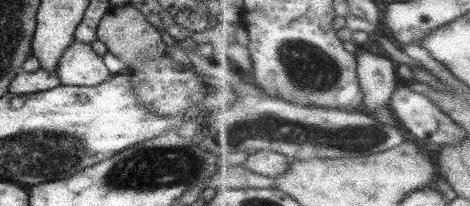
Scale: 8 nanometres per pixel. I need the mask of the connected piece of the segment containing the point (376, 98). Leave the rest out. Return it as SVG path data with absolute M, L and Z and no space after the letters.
M362 48L358 53L359 76L366 94L364 107L375 116L378 108L392 106L392 97L400 84L398 63Z

